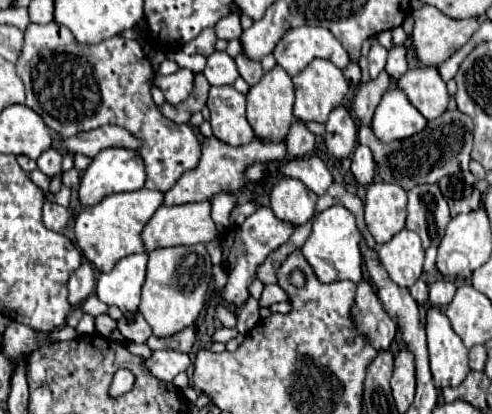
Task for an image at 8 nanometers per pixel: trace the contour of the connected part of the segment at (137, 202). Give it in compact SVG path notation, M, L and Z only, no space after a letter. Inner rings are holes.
M145 187L131 193L107 195L103 201L83 209L77 215L75 237L77 237L79 249L83 251L87 261L95 265L97 271L101 273L111 271L119 259L133 253L143 253L139 233L145 227L145 223L151 219L151 215L161 207L161 203L163 203L163 195L159 191L149 191Z

